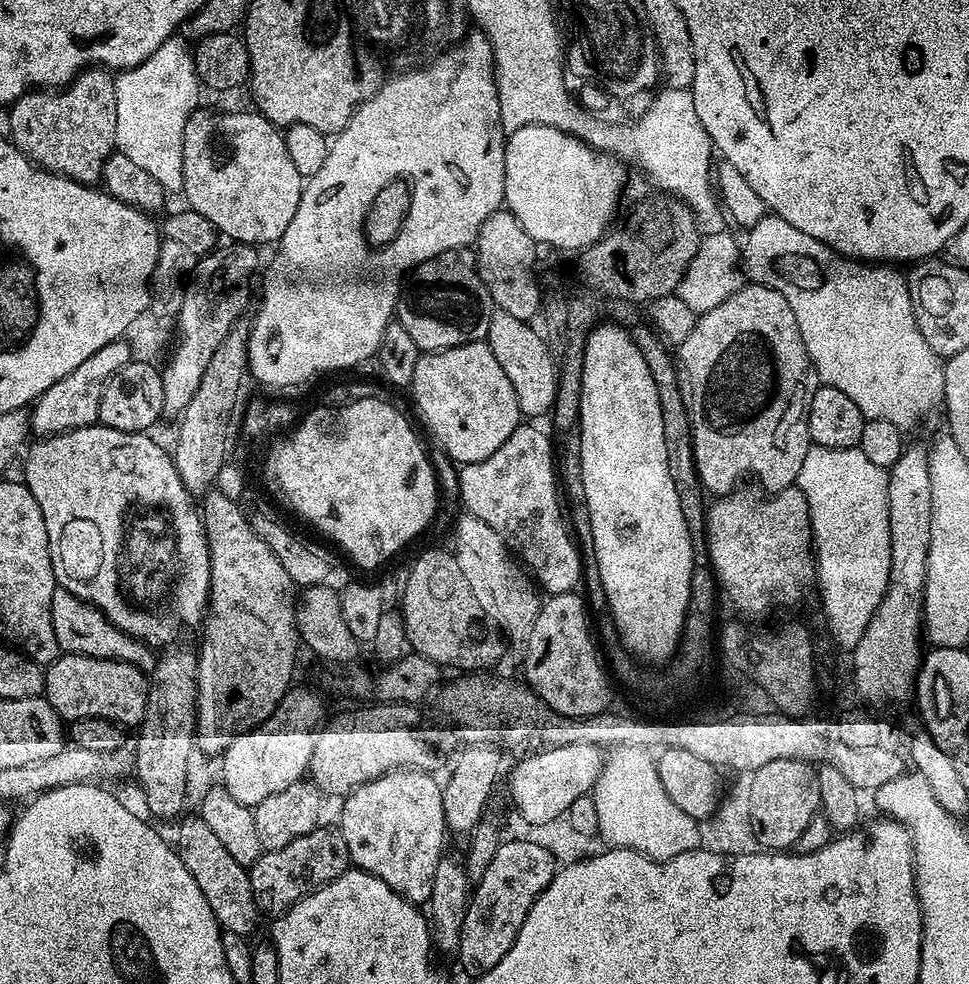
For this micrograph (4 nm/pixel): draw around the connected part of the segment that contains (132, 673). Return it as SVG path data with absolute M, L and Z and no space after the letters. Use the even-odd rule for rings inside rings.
M61 654L44 671L43 697L61 721L106 718L121 726L139 725L148 701L149 677L134 664L121 660L90 658L82 654Z

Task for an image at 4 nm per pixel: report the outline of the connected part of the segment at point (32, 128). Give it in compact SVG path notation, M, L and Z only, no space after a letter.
M93 66L84 69L73 78L72 83L55 90L29 90L24 92L7 109L8 132L17 150L29 160L48 172L68 176L80 184L95 185L103 177L104 163L111 152L117 151L116 127L118 106L116 105L116 76L109 69Z

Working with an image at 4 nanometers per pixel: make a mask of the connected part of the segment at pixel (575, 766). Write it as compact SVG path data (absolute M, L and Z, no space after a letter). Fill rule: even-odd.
M558 746L544 748L534 756L522 761L512 772L508 782L512 800L520 816L528 824L552 824L563 817L574 806L574 801L589 795L604 768L605 753L599 747Z

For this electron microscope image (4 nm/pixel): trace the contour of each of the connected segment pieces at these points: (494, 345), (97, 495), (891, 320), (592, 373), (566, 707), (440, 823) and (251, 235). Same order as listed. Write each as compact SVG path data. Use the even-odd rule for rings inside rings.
M499 310L493 311L490 318L490 330L488 331L487 343L498 358L498 366L506 370L506 378L510 378L510 386L514 386L514 394L518 398L521 417L536 418L532 416L547 417L556 407L556 382L558 379L558 360L553 349L549 348L547 340L539 331L532 329L533 325L522 318L514 318L514 314L506 314Z
M95 423L85 428L75 428L69 432L62 432L55 436L37 439L27 449L24 460L24 476L22 483L34 494L34 502L42 510L42 518L46 522L46 534L50 546L50 558L57 585L70 594L74 594L87 604L92 604L118 630L136 640L148 645L153 650L163 649L176 636L176 631L185 624L192 628L203 621L208 610L208 595L210 594L210 546L208 545L208 531L204 528L204 518L197 501L182 486L182 478L178 478L176 461L171 455L164 453L160 444L151 440L151 435L142 432L123 432L108 428L105 424ZM156 608L160 611L160 624L156 624Z
M764 215L756 225L747 229L746 234L748 234L748 237L743 237L742 249L747 279L752 282L767 284L768 287L773 288L776 292L780 292L782 298L786 298L786 302L790 302L790 310L794 310L794 318L798 318L798 330L802 334L802 342L806 342L806 350L814 362L816 372L820 376L821 385L834 390L842 390L842 394L846 394L846 398L850 398L850 402L854 402L854 406L858 406L858 410L862 413L865 420L894 422L894 426L898 426L901 430L908 430L911 424L919 422L920 416L924 416L927 412L932 412L935 408L939 409L941 407L944 399L945 361L937 356L934 350L930 350L926 338L922 338L922 334L918 330L918 322L914 318L914 310L910 302L910 294L908 293L908 282L905 273L903 271L900 273L896 269L899 267L885 266L880 262L861 262L842 256L822 242L810 238L810 234L790 226L790 222L786 222L781 216Z
M600 324L591 329L588 339L584 341L584 369L580 375L582 394L580 395L579 427L584 428L584 457L580 460L578 471L582 478L582 486L586 494L586 506L590 514L590 530L594 534L594 554L596 569L602 578L602 590L606 590L608 610L614 618L614 626L620 635L620 643L631 652L637 661L665 660L671 661L677 655L680 638L684 635L684 623L688 617L688 603L692 593L692 573L697 567L692 557L692 532L688 529L686 509L680 505L680 489L674 486L674 478L670 474L668 455L666 454L666 438L664 437L664 419L660 409L660 399L656 383L652 377L652 366L649 357L639 343L632 341L632 336L624 328L616 324Z
M575 591L549 595L541 603L540 614L524 648L528 649L524 652L522 674L524 670L523 679L528 687L558 714L594 716L609 707L610 676L602 663L601 653L600 656L596 653L598 644L590 627L590 612L585 597L576 595Z
M424 770L388 772L377 780L358 786L349 796L343 797L341 804L344 805L340 808L338 821L342 838L346 838L346 850L350 850L352 864L374 874L374 878L382 878L390 890L417 906L427 905L430 890L434 890L434 873L438 871L438 862L446 854L442 784L428 775L432 774Z
M203 106L197 107L186 122L182 142L182 178L182 194L188 199L189 209L208 218L217 233L224 235L225 232L229 241L253 246L279 241L286 226L290 226L290 218L294 218L294 210L298 210L305 185L286 151L284 133L277 125L271 124L255 110L216 113L207 112Z

